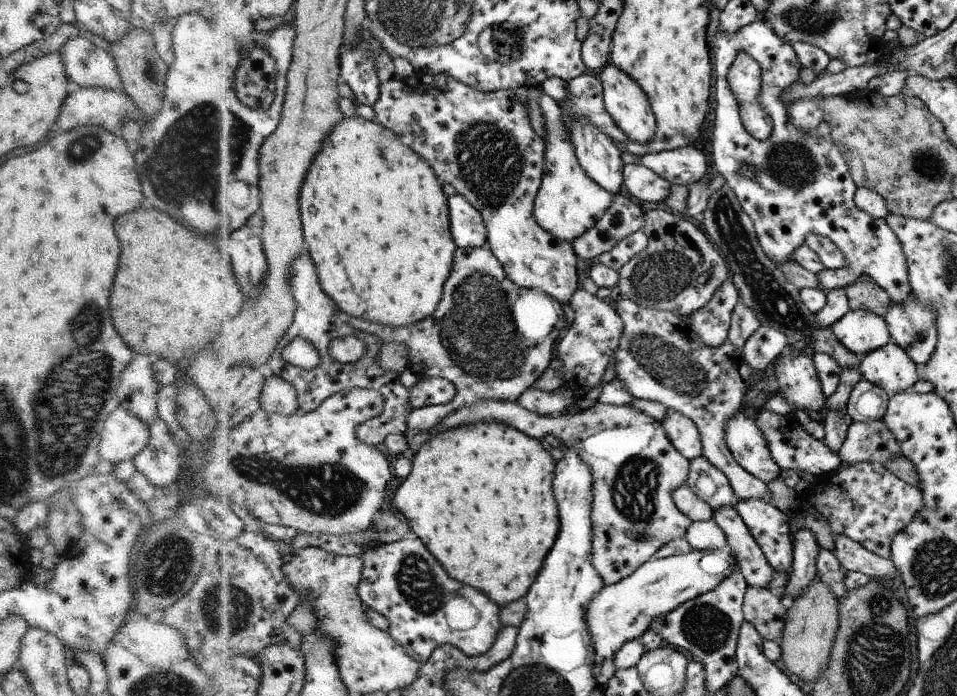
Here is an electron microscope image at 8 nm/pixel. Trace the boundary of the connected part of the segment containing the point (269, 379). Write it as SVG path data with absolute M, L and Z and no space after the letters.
M269 364L261 371L266 376L266 388L262 394L263 408L269 413L294 416L302 413L299 390L284 376L276 374Z

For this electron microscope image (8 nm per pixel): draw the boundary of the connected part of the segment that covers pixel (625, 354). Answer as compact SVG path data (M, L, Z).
M622 299L614 306L620 320L623 322L622 336L612 356L609 367L615 368L614 379L620 380L622 386L632 394L635 399L662 402L680 414L688 416L696 424L703 443L702 456L708 459L724 476L728 478L737 500L762 500L773 504L767 483L756 478L751 472L744 470L739 462L736 462L731 448L727 444L728 418L736 414L736 410L743 403L743 398L752 389L756 382L754 370L744 360L742 349L736 348L734 344L726 341L720 346L706 346L700 336L689 326L689 317L674 314L670 311L652 310L636 304L634 300Z

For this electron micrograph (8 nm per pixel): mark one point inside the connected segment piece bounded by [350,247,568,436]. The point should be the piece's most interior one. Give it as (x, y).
(492, 338)

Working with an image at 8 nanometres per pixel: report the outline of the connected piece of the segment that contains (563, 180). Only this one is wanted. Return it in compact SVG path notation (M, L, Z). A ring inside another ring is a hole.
M542 93L538 100L545 121L547 142L547 158L544 166L548 172L543 176L543 186L535 198L536 222L564 242L575 242L587 230L592 229L603 218L603 214L614 202L614 194L604 190L599 183L594 182L576 158L575 146L571 141L571 134L564 128L564 114L559 103Z

